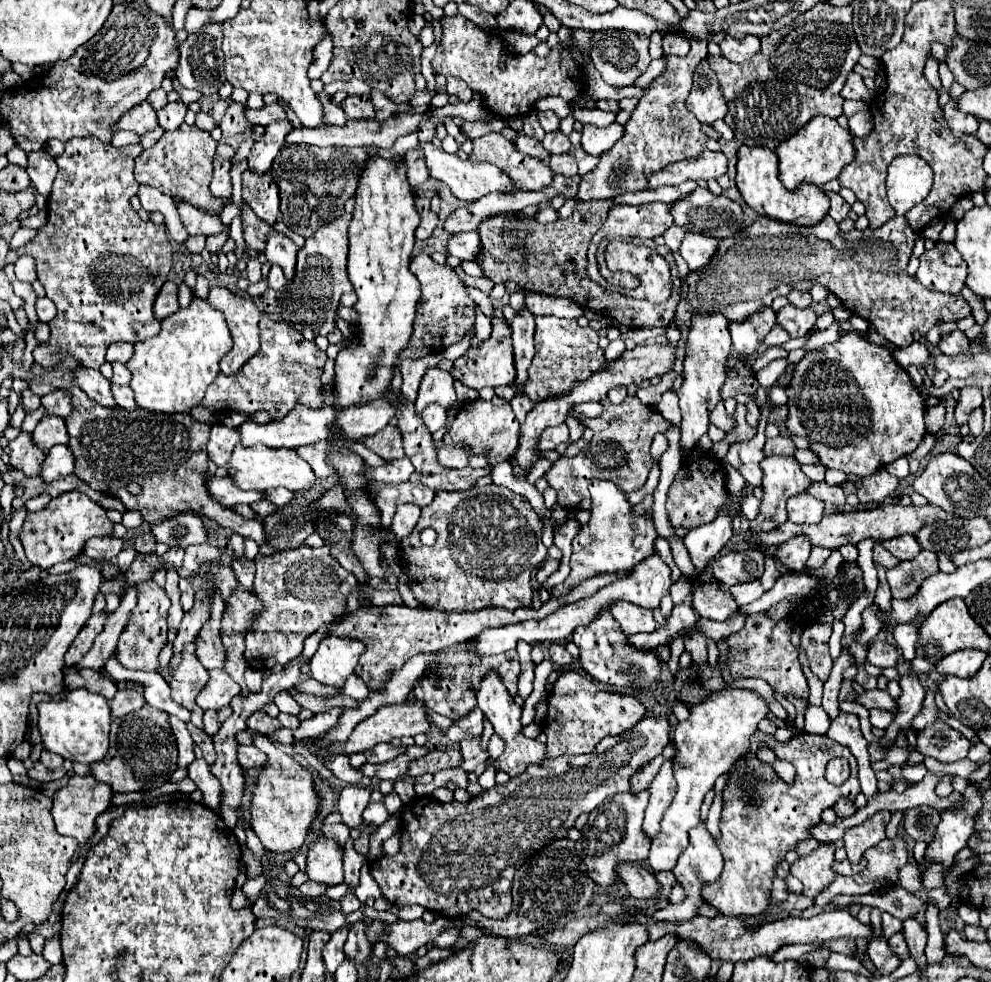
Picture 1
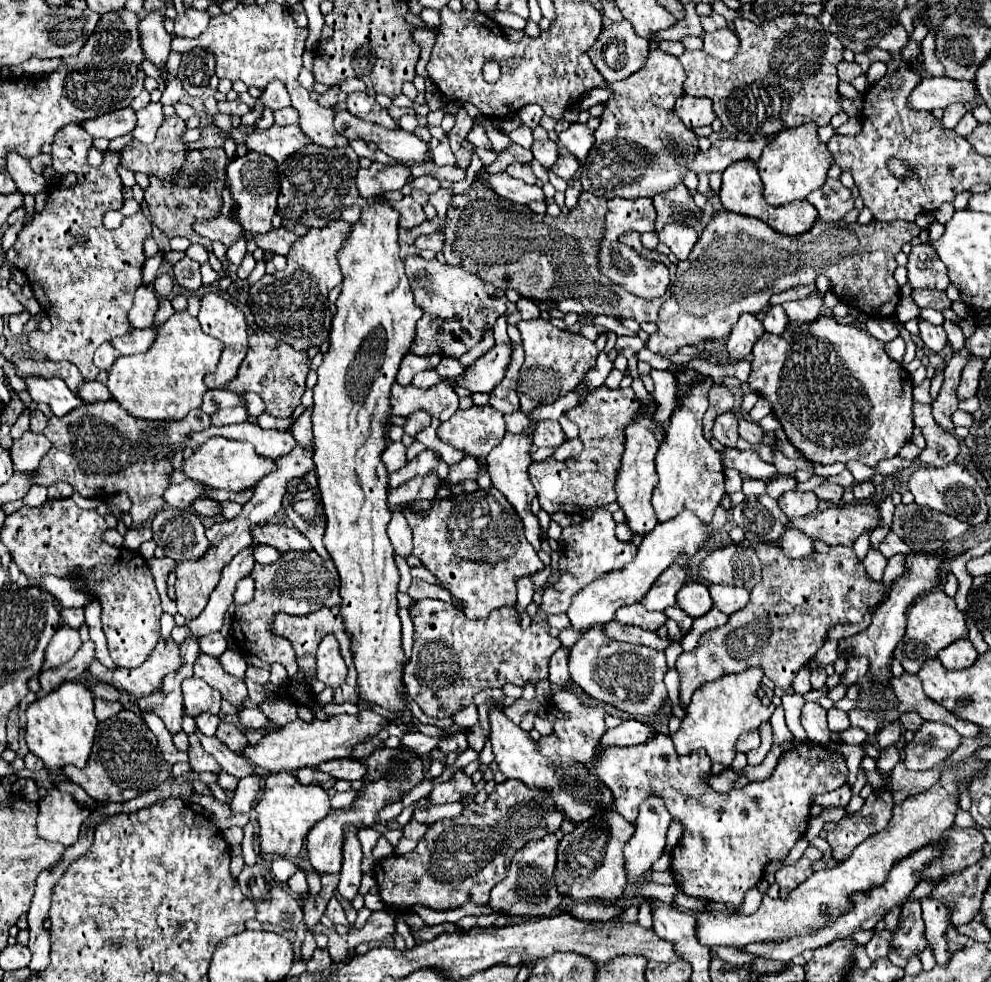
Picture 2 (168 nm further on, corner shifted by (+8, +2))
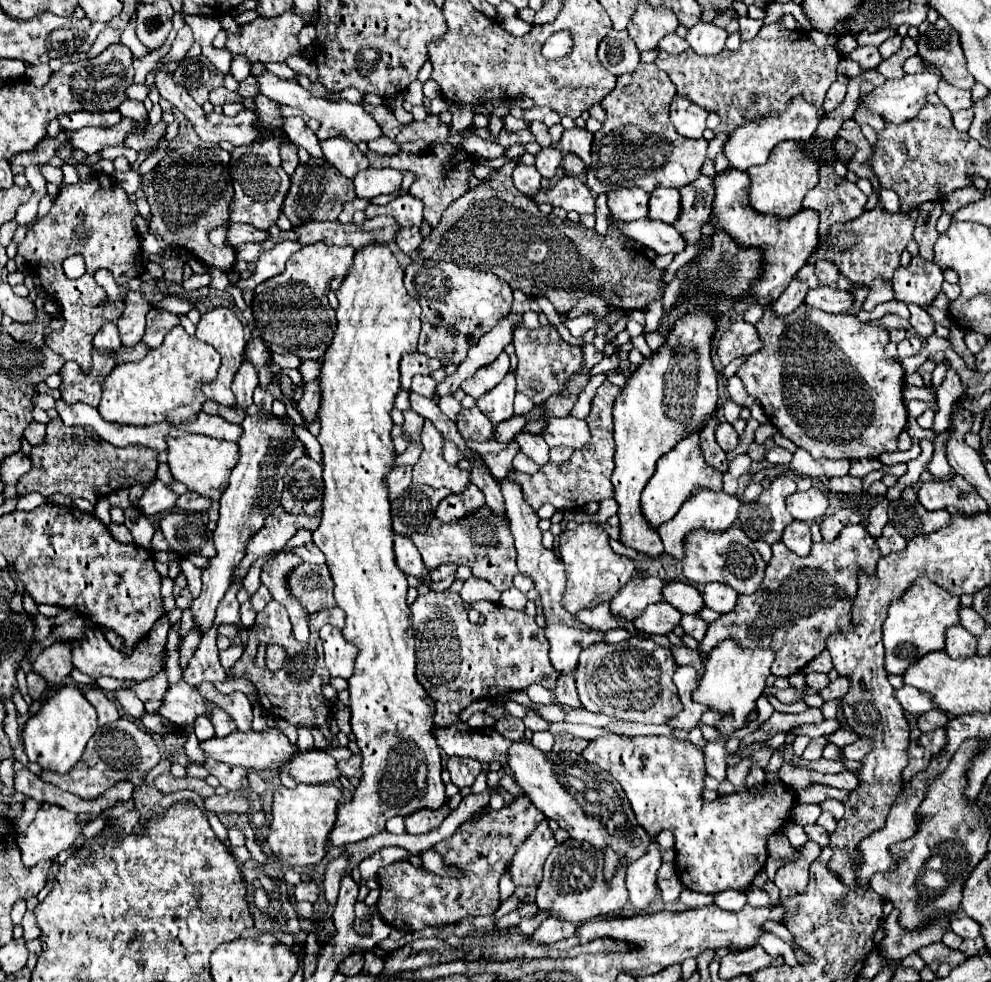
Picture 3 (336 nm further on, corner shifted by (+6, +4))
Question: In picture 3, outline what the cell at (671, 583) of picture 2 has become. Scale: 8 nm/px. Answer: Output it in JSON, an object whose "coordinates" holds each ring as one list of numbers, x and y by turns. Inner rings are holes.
{"coordinates":[[651,576,651,580,643,580,643,584,635,584,635,578,631,578,609,602,611,610,631,622,649,604,663,600,663,588,665,582,659,576]]}

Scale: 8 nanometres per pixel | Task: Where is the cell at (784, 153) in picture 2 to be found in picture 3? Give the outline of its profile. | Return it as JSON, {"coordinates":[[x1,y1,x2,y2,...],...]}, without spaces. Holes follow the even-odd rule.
{"coordinates":[[783,142,777,144,775,152,771,152,767,164,749,168,749,178,751,178,751,194,749,202,751,206,761,212,761,214,773,214,779,218,789,218,791,214,801,210,803,196,807,190,811,190,819,182,819,160,811,156,807,148,799,148,799,142]]}

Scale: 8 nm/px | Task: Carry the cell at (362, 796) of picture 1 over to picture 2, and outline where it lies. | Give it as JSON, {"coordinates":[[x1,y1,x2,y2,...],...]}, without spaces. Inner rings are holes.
{"coordinates":[[349,826,345,834,345,846,343,846,343,868,341,868,341,880,337,886,337,892,347,900,353,902,353,898,359,892,361,884,361,844,357,840,357,832]]}

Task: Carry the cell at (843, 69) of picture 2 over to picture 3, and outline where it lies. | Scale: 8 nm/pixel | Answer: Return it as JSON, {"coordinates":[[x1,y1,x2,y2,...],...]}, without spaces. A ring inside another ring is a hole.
{"coordinates":[[859,46,859,48,853,50,851,54,847,54,845,58,855,60,863,70,871,70,871,68,875,68,875,66,881,64,881,54,879,54,879,50,873,48,873,46]]}

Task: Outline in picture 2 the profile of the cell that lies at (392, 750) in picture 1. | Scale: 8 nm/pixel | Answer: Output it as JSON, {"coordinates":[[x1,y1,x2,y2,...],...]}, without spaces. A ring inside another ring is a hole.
{"coordinates":[[415,732,415,734,405,734,405,736,401,738,401,742,403,742,403,746,415,750,417,754,429,754,433,748,437,748,439,740,445,738,445,736,449,736,449,734,443,732,441,736,435,738,435,736,427,736,427,734,423,734,423,732]]}

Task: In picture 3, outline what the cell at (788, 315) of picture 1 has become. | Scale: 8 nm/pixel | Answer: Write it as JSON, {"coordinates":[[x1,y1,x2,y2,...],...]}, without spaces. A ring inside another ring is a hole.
{"coordinates":[[819,286,819,288,807,292,803,304,811,306,811,308,819,308,823,312,839,314,853,306,853,296,849,292,841,292,833,286]]}

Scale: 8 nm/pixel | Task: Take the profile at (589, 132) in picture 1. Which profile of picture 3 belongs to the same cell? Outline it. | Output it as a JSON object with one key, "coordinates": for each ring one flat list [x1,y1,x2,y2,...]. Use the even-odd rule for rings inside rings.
{"coordinates":[[571,128,565,130,561,140,559,140,559,148,563,152,571,152,575,156,579,156,586,167,589,168,591,163,591,146,593,143,593,134,587,128]]}

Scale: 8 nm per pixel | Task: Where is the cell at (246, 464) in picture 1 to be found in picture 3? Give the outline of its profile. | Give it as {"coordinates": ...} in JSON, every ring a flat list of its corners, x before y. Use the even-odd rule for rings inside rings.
{"coordinates":[[187,434,181,438,169,438,167,464,177,482,183,482,189,490,199,492,201,496,209,496,211,500,213,498,217,500,223,494,223,488,228,486,238,451,236,442,215,440,211,436,199,436,199,434]]}

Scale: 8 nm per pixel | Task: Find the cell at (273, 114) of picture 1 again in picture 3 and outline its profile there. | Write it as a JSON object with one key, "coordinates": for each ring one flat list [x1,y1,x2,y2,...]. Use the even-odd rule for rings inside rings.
{"coordinates":[[215,88,211,94,209,94,209,100,213,106,223,106,227,102,241,102,241,96,237,92,229,92,227,88]]}

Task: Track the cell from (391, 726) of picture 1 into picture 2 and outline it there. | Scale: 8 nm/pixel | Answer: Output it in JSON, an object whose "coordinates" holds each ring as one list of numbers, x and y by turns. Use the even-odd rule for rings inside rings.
{"coordinates":[[361,710,357,716,341,714,341,716,331,716,329,720,313,720,311,724,303,720,295,720,275,732,265,734,257,746,247,746,239,754,247,758,251,764,263,768,265,772,295,772,305,766,319,766,321,762,333,760,333,758,347,758,351,756,351,748,367,738,373,738,381,728,385,720,377,716,371,710]]}

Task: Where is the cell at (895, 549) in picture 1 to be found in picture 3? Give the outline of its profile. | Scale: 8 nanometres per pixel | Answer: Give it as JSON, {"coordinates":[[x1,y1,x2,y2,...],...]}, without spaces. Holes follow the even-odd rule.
{"coordinates":[[887,524,887,526,883,528,881,538,877,540,877,546,879,546,879,550,883,552,883,556,889,556,891,552,901,552,901,550,907,546,907,540,905,540,891,524]]}

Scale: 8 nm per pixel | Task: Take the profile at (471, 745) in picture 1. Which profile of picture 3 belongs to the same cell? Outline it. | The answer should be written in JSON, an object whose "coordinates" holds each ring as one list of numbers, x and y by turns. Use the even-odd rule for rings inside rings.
{"coordinates":[[447,802,437,808,437,810,431,810,431,808,421,808,417,812,413,812,411,816,405,818,405,828,409,834,423,834,423,832,429,832,433,828,437,828,447,816,449,816,451,808,447,806]]}

